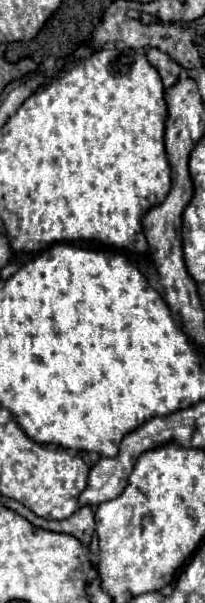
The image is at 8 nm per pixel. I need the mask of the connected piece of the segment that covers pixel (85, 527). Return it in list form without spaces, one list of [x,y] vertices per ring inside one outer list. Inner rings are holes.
[[[82,506],[66,520],[44,520],[44,530],[62,532],[78,538],[84,546],[90,546],[92,532],[94,532],[94,512],[90,506]]]

